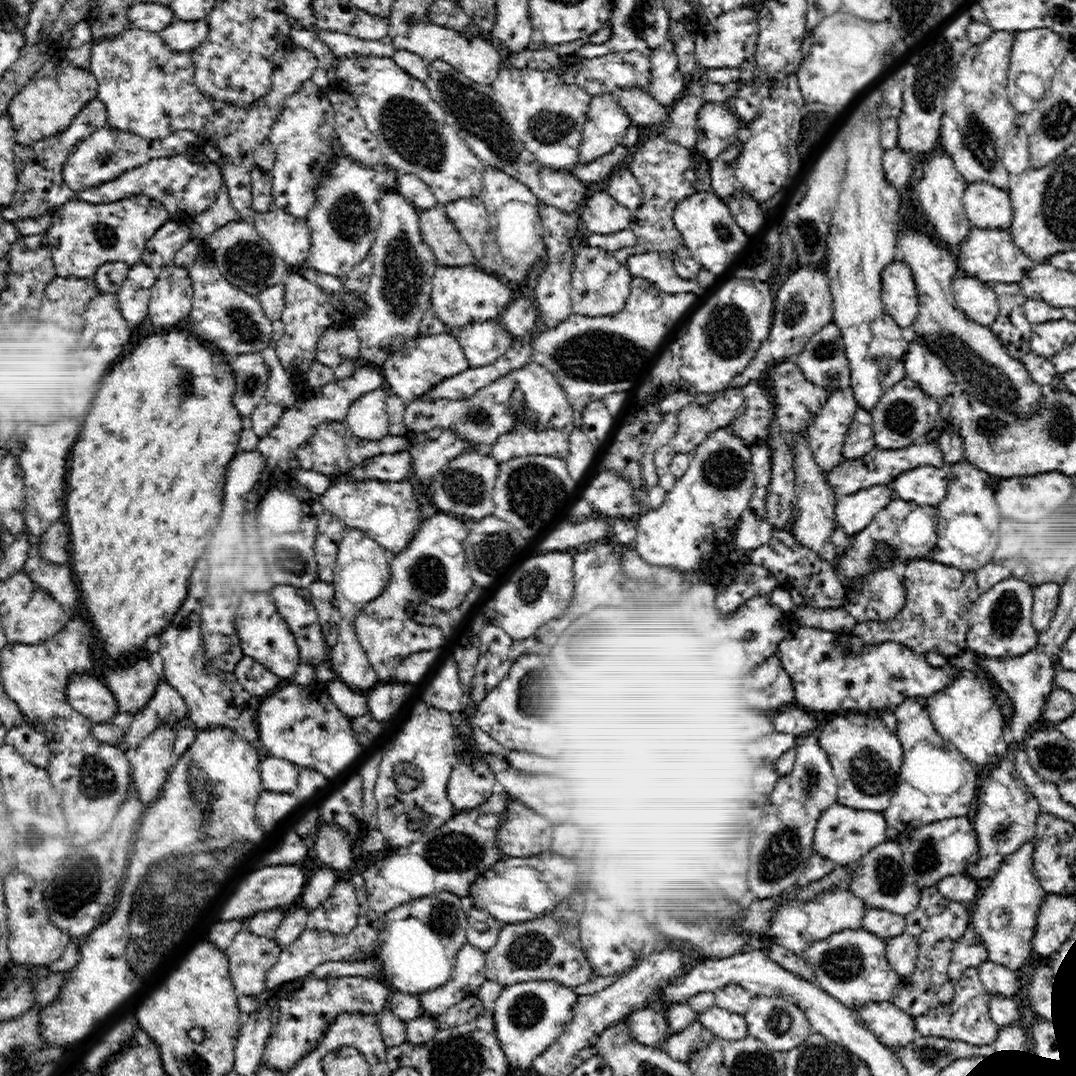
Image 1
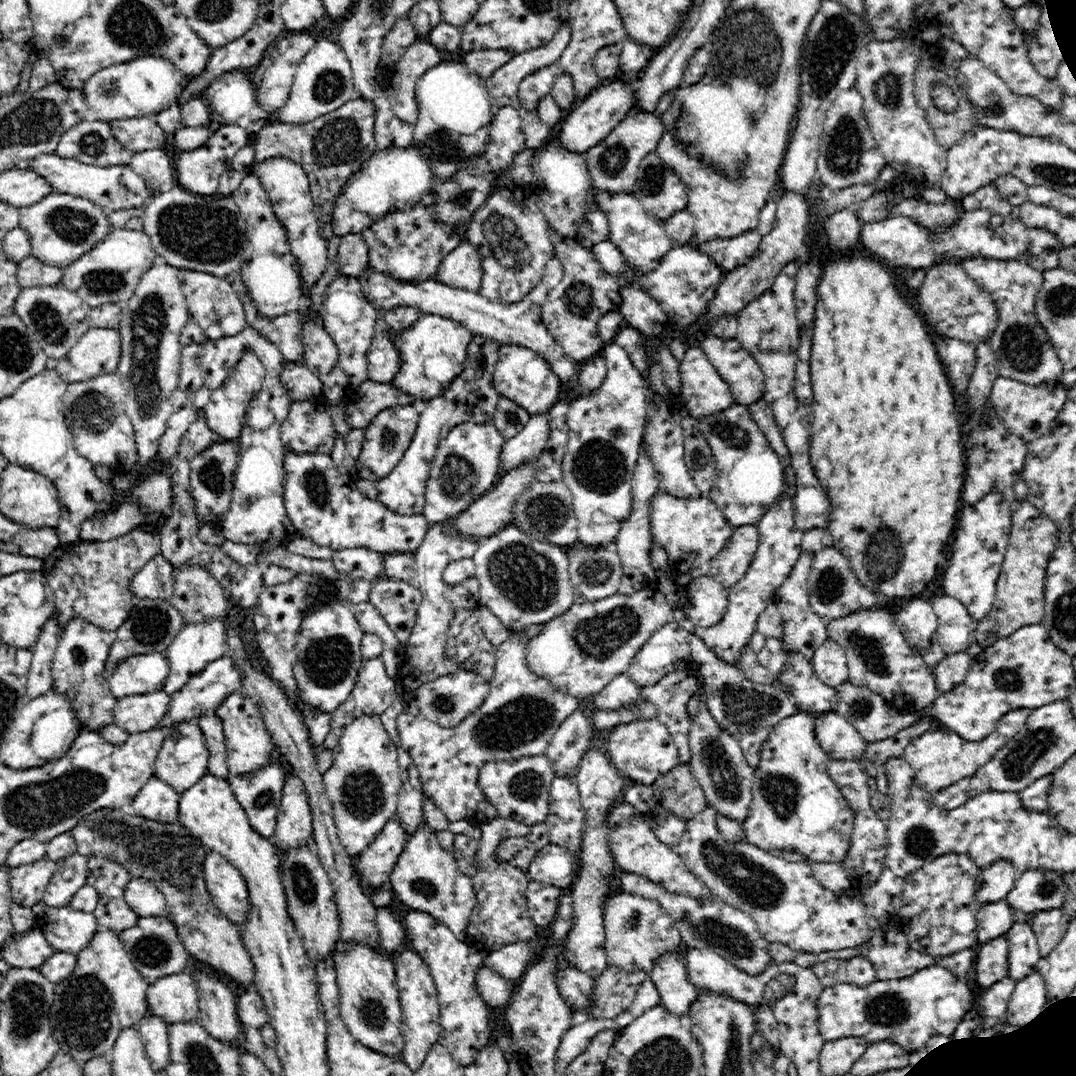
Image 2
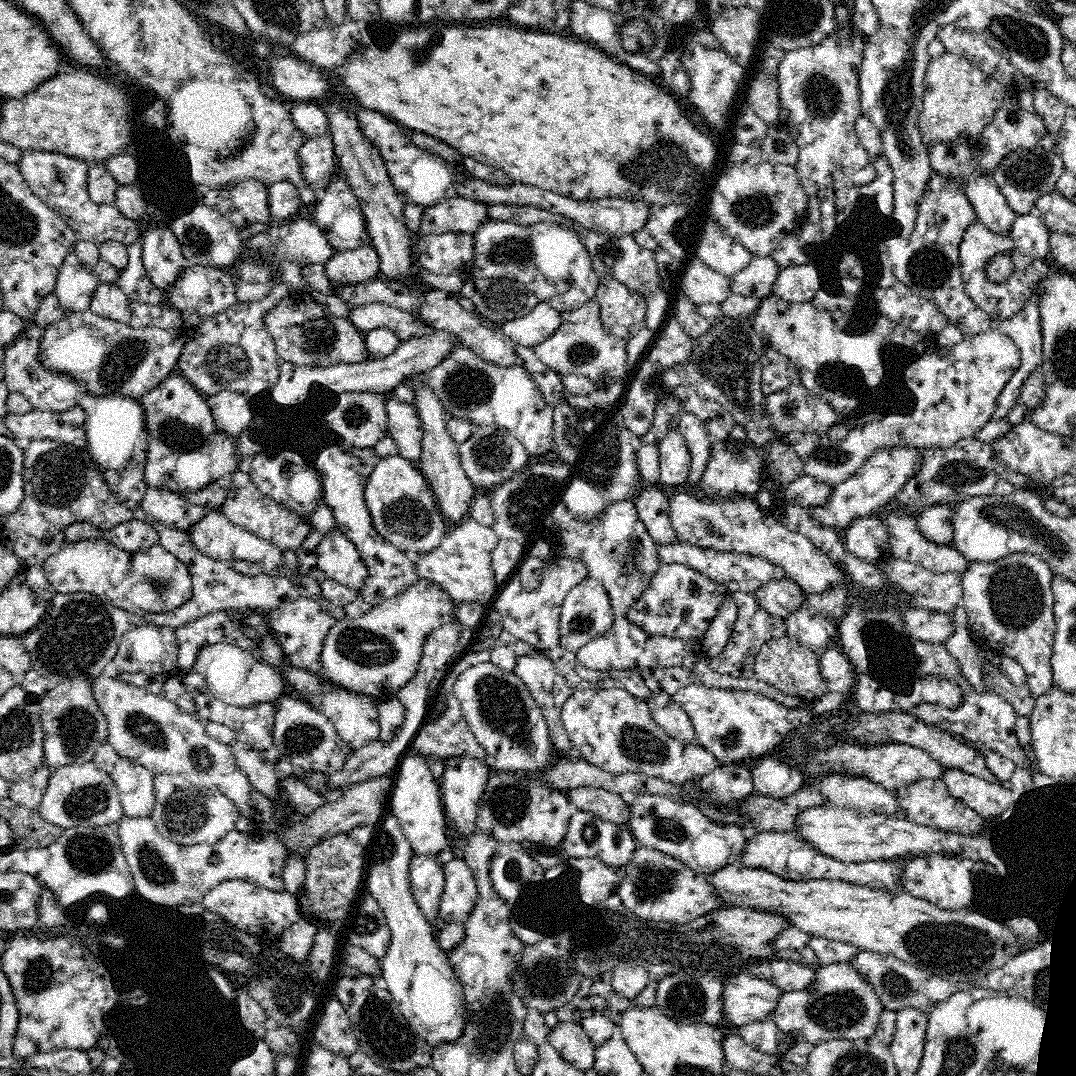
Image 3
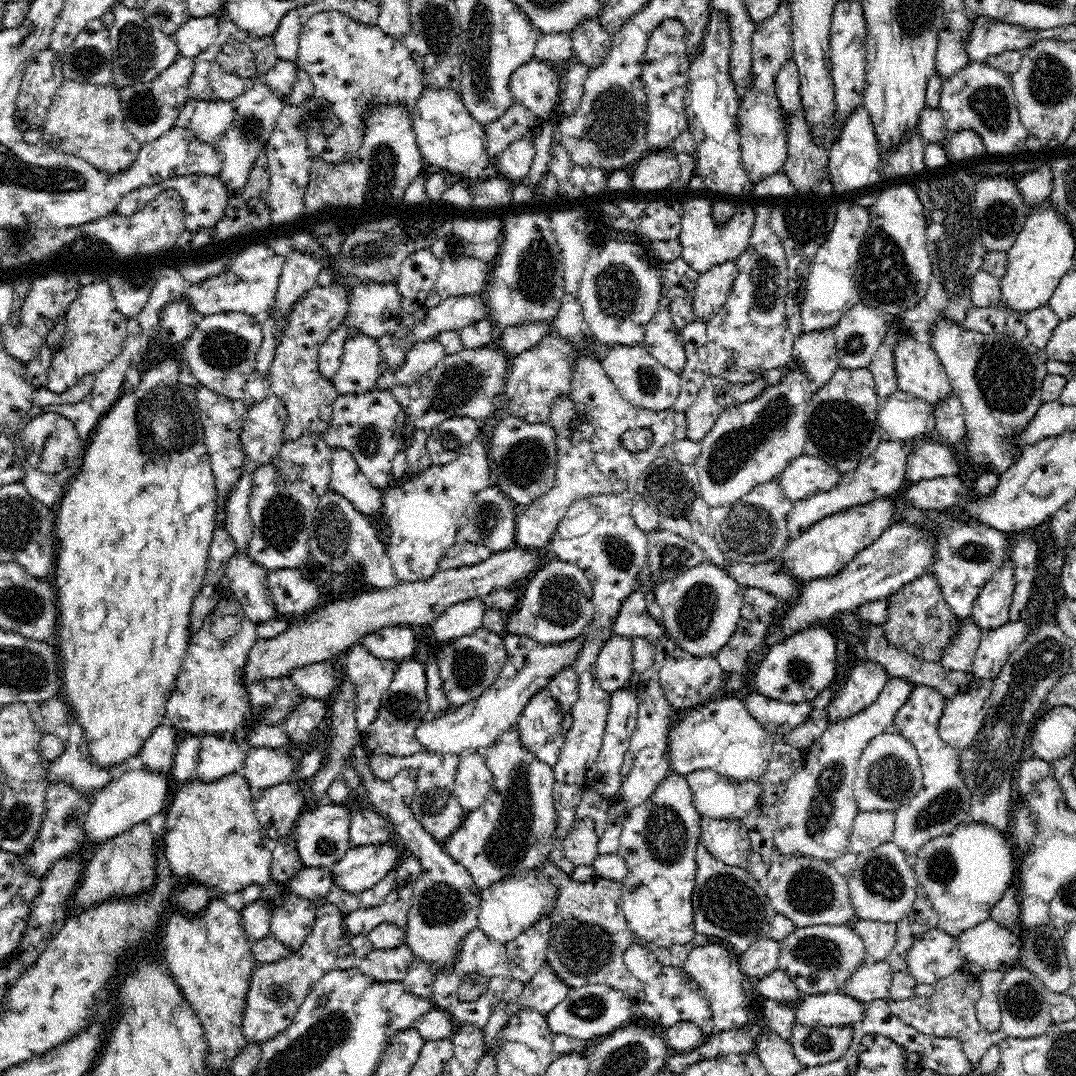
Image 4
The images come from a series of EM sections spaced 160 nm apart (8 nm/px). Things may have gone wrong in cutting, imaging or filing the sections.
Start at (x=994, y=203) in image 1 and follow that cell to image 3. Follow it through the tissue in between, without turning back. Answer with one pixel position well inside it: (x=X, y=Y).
(x=747, y=998)

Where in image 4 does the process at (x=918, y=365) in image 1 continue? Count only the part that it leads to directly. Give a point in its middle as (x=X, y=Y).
(x=949, y=417)

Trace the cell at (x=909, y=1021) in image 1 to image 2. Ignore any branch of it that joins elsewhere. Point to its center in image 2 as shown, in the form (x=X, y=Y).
(x=18, y=186)

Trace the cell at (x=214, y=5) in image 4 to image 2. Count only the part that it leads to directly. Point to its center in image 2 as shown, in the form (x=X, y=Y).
(x=992, y=964)

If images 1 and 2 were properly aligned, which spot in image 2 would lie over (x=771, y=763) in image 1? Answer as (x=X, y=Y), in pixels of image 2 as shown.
(x=191, y=391)

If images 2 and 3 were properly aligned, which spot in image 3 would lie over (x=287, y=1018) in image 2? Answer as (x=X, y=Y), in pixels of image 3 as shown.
(x=802, y=908)

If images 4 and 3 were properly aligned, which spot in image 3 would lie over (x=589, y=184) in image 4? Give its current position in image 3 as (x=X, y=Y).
(x=822, y=600)

